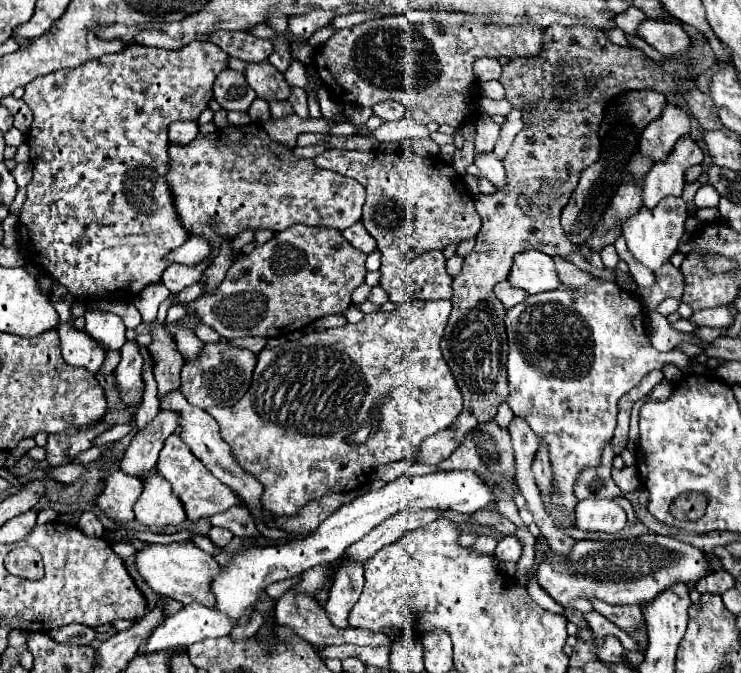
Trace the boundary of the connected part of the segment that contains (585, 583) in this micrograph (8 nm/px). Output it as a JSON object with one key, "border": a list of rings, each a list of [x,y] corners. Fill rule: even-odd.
{"border":[[[643,534],[615,542],[581,540],[575,542],[569,556],[557,556],[549,550],[537,566],[537,582],[561,606],[567,606],[575,598],[599,598],[607,604],[643,604],[653,600],[673,582],[695,584],[709,568],[721,570],[723,566],[719,558],[709,560],[703,550],[677,538]]]}

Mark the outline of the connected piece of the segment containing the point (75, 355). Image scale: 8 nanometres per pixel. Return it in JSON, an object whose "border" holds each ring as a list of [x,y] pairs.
{"border":[[[61,324],[57,328],[61,338],[61,352],[63,360],[71,366],[83,366],[89,372],[97,372],[105,360],[105,350],[99,348],[99,344],[87,336],[85,332],[75,330],[69,324]]]}

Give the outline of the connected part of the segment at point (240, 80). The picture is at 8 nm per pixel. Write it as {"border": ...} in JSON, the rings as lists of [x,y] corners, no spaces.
{"border":[[[223,70],[213,84],[213,98],[223,110],[249,110],[251,102],[257,98],[255,90],[249,88],[245,76],[235,70]]]}

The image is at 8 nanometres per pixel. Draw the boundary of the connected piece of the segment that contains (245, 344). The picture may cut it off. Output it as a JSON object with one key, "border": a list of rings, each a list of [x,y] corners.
{"border":[[[243,338],[243,340],[231,340],[229,344],[233,344],[233,346],[241,346],[241,348],[249,348],[251,352],[259,354],[259,352],[265,348],[267,338]]]}

